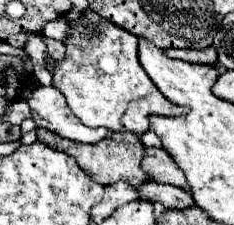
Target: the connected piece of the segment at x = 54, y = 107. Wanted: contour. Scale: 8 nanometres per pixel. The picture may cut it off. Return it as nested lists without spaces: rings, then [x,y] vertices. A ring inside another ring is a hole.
[[[37,87],[27,103],[31,107],[31,115],[37,127],[45,127],[65,139],[73,139],[79,143],[99,143],[101,139],[105,139],[105,135],[109,135],[105,127],[85,127],[73,115],[73,111],[69,111],[65,97],[55,87]]]

